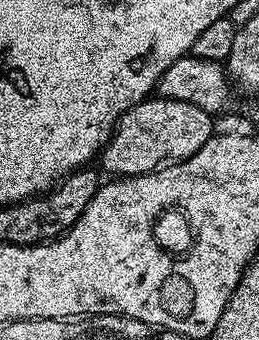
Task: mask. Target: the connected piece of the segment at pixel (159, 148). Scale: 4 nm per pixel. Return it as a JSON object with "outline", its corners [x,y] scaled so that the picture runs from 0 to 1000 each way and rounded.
{"outline":[[[625,282],[552,291],[452,350],[432,400],[382,450],[386,491],[405,491],[425,521],[463,524],[602,506],[633,485],[737,465],[784,418],[826,400],[822,353],[811,329],[737,312],[737,300],[649,294]]]}

